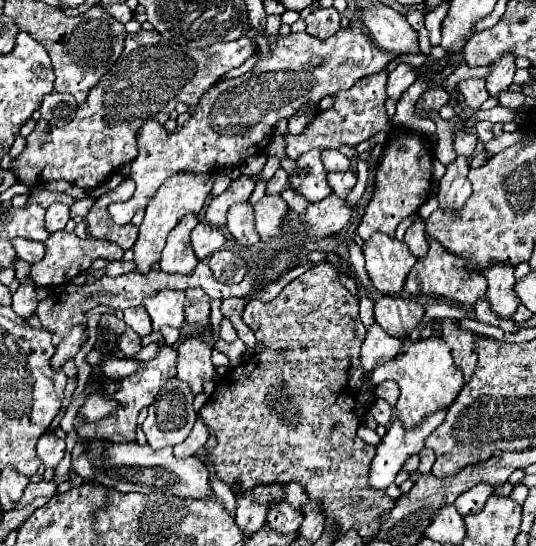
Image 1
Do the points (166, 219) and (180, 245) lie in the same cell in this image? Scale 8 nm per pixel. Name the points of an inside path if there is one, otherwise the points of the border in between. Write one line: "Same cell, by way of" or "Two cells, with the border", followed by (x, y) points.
Two cells, with the border (159, 263), (169, 233), (180, 223), (180, 220), (185, 215), (198, 214)

